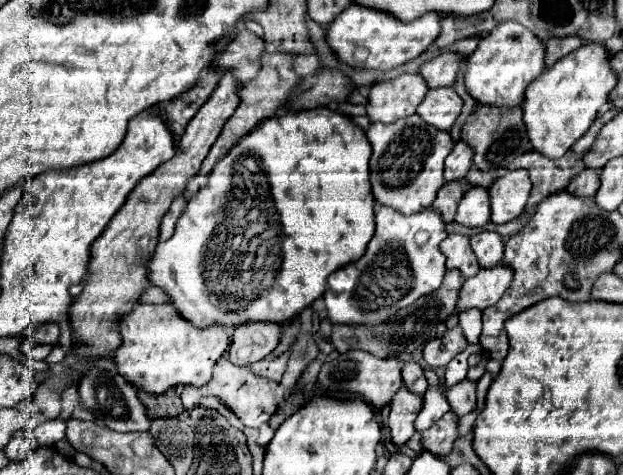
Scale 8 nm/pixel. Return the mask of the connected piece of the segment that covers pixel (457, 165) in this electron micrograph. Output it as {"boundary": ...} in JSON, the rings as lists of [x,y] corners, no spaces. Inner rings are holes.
{"boundary":[[[458,141],[452,149],[452,153],[446,157],[444,179],[446,181],[462,179],[468,173],[468,169],[472,167],[472,155],[474,155],[474,151],[464,141]]]}

